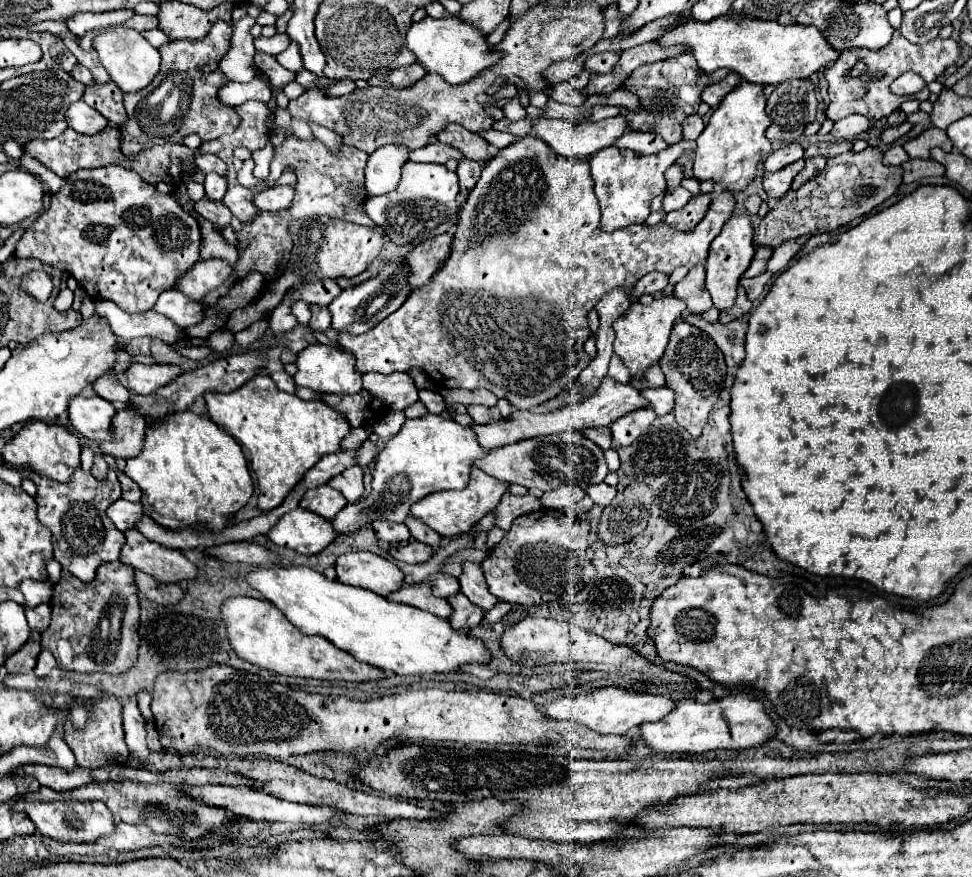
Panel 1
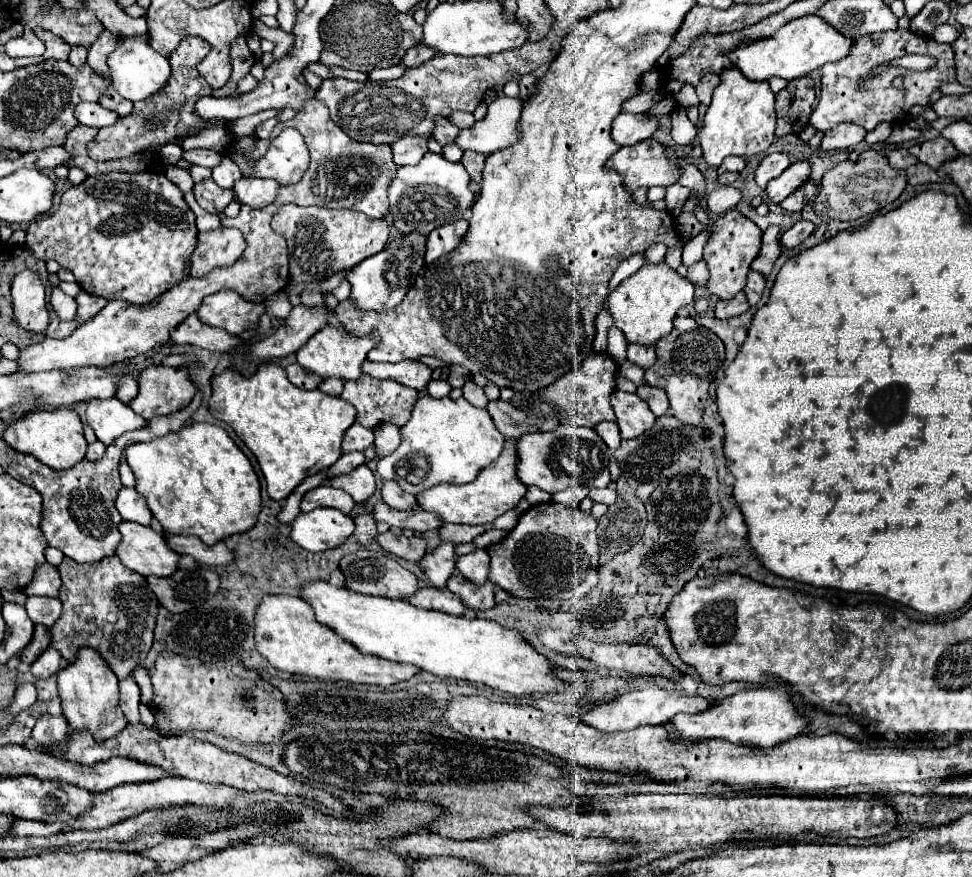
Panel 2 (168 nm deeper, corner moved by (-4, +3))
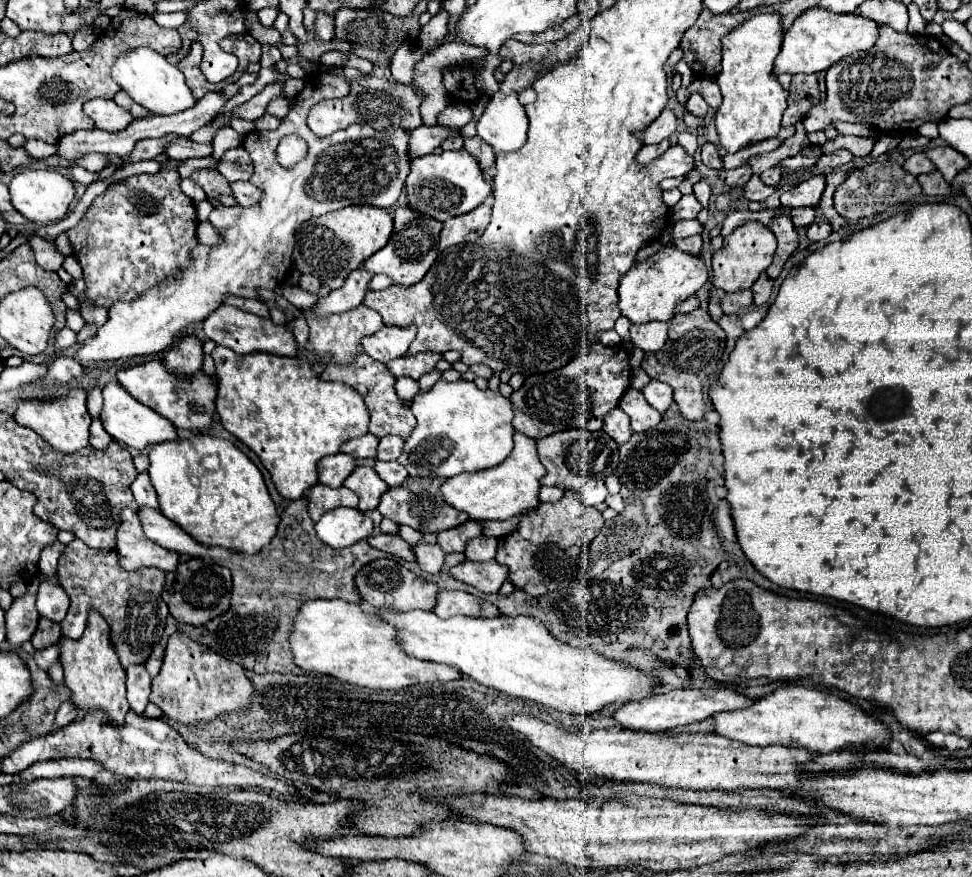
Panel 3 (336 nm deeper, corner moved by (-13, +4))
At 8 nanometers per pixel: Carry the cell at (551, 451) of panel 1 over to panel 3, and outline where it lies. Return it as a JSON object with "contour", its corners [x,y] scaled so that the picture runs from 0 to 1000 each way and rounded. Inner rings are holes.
{"contour":[[[598,488],[579,490],[567,497],[561,497],[552,502],[552,515],[557,522],[557,529],[561,531],[563,540],[557,545],[559,554],[573,554],[579,561],[587,559],[594,561],[598,556],[598,547],[604,545],[624,545],[629,536],[635,529],[635,506],[629,502],[629,497],[620,490],[606,493]]]}

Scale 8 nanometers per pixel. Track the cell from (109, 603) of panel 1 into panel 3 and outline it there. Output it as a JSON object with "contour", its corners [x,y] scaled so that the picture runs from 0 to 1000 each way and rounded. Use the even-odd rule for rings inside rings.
{"contour":[[[77,613],[63,632],[59,659],[73,684],[71,698],[63,709],[63,721],[67,727],[83,727],[90,714],[90,702],[94,696],[98,696],[110,707],[114,716],[114,734],[127,762],[133,762],[135,757],[147,757],[155,748],[157,737],[166,730],[170,707],[174,702],[172,689],[166,682],[170,668],[170,652],[162,648],[131,652],[124,648],[120,629],[96,627]]]}

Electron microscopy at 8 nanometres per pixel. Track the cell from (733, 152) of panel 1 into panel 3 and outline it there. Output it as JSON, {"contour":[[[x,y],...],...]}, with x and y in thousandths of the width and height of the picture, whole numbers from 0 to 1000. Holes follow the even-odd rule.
{"contour":[[[799,16],[775,18],[744,43],[744,80],[738,87],[744,116],[738,123],[736,144],[740,162],[748,173],[760,173],[777,162],[797,157],[803,148],[803,132],[810,123],[812,105],[793,84],[795,68],[803,56],[803,46],[806,32]]]}

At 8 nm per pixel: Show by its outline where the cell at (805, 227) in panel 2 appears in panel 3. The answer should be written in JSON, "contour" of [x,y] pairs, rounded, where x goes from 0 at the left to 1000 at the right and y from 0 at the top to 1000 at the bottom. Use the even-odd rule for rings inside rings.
{"contour":[[[838,253],[836,258],[830,260],[830,271],[836,274],[836,276],[841,276],[841,274],[851,271],[853,265],[855,265],[855,258],[851,253]]]}

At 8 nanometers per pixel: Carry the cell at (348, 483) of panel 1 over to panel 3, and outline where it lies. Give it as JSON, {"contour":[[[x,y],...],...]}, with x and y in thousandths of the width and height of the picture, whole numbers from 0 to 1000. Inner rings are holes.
{"contour":[[[380,531],[365,534],[363,540],[353,550],[353,554],[363,559],[369,566],[369,582],[371,584],[386,582],[390,577],[392,566],[400,559],[400,554]]]}

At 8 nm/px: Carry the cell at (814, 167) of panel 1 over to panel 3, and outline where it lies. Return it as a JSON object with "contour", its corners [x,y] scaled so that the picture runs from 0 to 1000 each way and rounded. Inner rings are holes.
{"contour":[[[816,237],[812,246],[818,258],[832,258],[838,251],[838,239],[836,237]]]}

